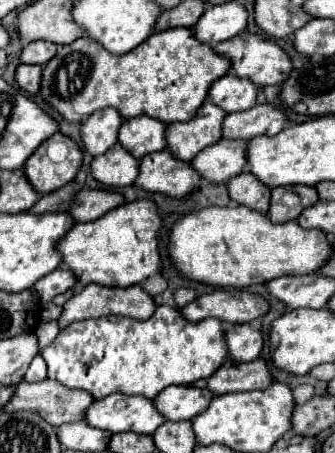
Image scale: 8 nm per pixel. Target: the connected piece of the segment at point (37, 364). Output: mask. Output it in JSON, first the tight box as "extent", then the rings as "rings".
{"extent":[25,355,47,381],"rings":[[[37,355],[37,357],[31,361],[31,365],[29,365],[27,373],[25,373],[25,379],[27,379],[27,381],[43,381],[45,377],[47,377],[47,365],[45,365],[43,357]]]}

